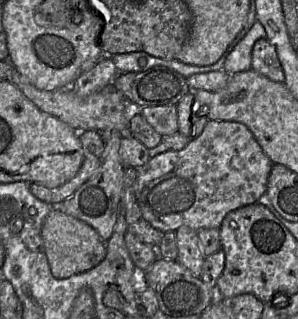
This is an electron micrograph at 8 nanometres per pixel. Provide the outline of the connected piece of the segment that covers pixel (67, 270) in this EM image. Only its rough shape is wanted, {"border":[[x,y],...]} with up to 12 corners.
{"border":[[53,208],[39,234],[52,275],[86,272],[106,256],[87,223]]}

